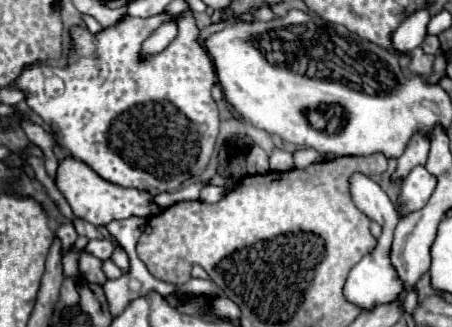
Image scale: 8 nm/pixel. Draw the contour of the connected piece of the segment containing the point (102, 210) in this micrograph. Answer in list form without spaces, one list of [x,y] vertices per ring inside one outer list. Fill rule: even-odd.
[[[66,158],[58,164],[58,176],[56,176],[56,186],[72,206],[72,212],[76,218],[82,218],[94,226],[108,224],[112,220],[128,218],[128,216],[142,216],[148,218],[152,214],[158,214],[158,206],[150,202],[148,192],[138,192],[134,188],[124,188],[118,184],[110,184],[108,180],[100,178],[90,166],[82,164],[76,158]]]

